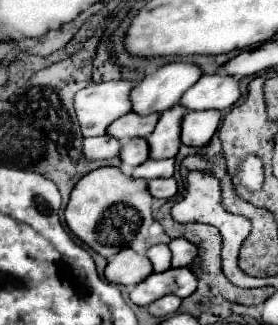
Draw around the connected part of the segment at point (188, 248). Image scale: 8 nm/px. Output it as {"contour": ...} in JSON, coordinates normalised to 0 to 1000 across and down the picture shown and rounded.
{"contour":[[[665,732],[615,738],[608,763],[622,775],[622,806],[615,806],[622,825],[637,825],[637,818],[680,818],[701,800],[701,788],[709,788],[709,763],[680,738],[665,738]]]}

